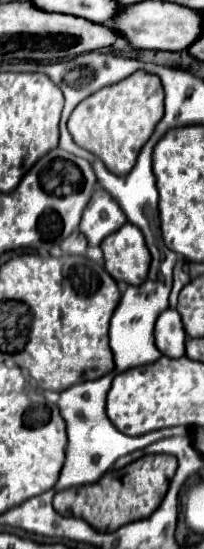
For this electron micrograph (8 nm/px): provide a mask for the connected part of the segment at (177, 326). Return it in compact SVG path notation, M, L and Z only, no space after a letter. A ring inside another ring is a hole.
M171 308L161 312L155 324L155 344L159 352L169 358L181 358L185 356L185 340L187 334L183 330L181 316Z

